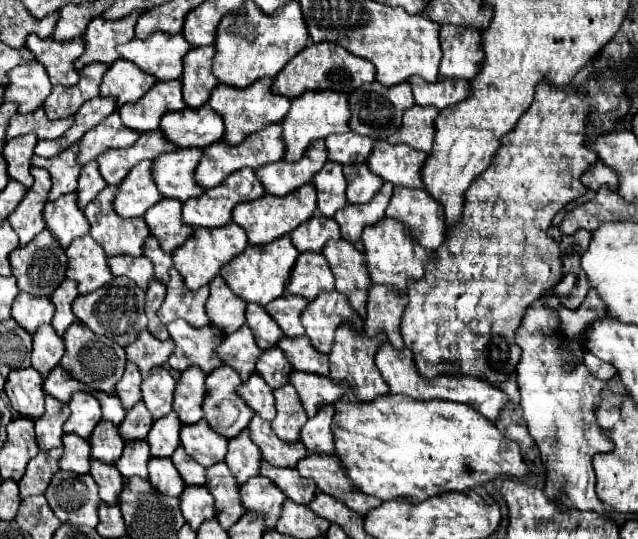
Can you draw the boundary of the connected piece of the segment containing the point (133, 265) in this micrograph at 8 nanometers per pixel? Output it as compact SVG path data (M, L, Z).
M108 257L108 267L114 277L128 277L140 289L148 289L148 283L152 279L152 261L148 257Z

